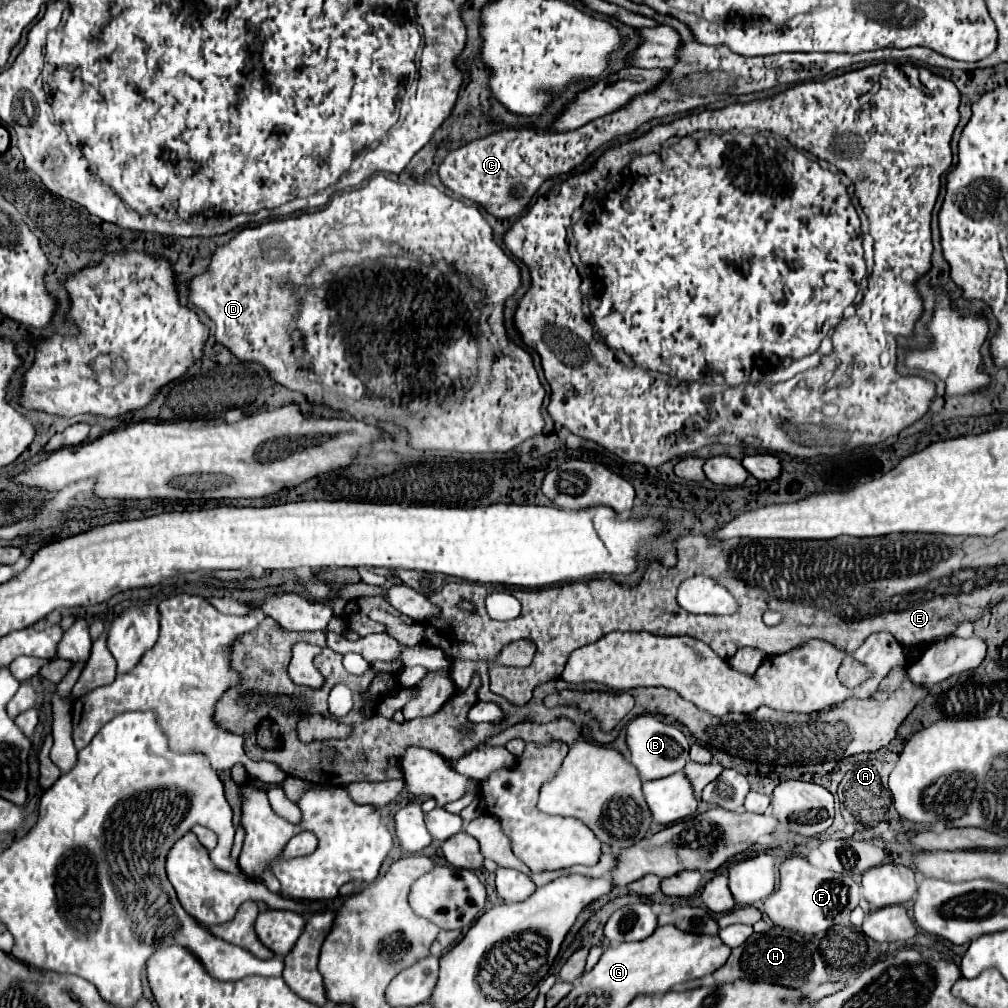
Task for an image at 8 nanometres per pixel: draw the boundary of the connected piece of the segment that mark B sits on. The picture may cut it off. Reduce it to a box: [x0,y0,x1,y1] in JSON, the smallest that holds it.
[626,714,690,780]

